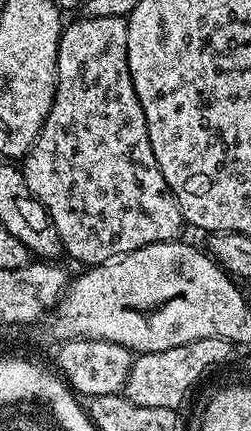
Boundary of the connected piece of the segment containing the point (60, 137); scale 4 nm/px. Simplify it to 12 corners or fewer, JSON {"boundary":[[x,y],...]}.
{"boundary":[[128,21],[60,34],[22,157],[65,253],[185,227],[130,78]]}

